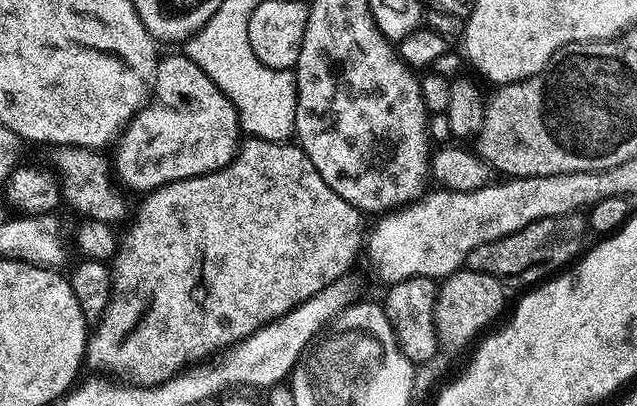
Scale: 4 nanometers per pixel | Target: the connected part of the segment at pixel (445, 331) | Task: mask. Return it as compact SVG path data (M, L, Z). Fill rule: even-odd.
M463 268L441 282L435 296L434 328L439 344L446 350L466 346L504 307L503 283L497 276Z

